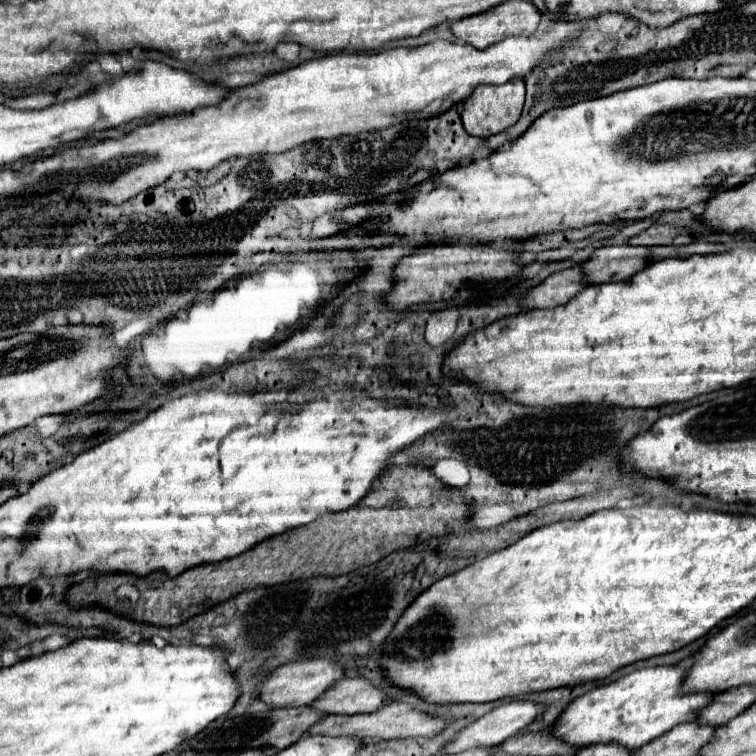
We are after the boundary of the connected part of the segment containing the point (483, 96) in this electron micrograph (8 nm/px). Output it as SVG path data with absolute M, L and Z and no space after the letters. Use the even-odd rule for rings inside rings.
M513 78L499 86L477 86L473 90L473 94L461 106L463 128L465 128L465 132L469 132L471 136L477 136L477 138L487 138L487 136L499 134L519 120L523 102L525 102L525 82L523 80Z

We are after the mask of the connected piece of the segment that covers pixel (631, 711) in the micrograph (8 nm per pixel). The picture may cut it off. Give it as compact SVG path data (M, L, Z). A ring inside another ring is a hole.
M655 666L635 670L615 682L597 686L587 694L575 698L559 716L555 736L567 744L589 746L601 742L619 742L629 750L637 750L651 740L663 736L681 722L691 722L713 700L713 692L683 694L681 684L687 676L685 666Z

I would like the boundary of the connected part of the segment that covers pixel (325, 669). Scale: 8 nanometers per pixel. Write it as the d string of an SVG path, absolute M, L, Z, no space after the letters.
M325 658L299 660L299 662L283 664L277 670L273 670L271 676L259 686L259 694L261 694L261 700L273 708L305 706L305 704L313 704L313 700L325 694L341 678L345 678L345 670L339 664L333 664L333 660L325 660Z

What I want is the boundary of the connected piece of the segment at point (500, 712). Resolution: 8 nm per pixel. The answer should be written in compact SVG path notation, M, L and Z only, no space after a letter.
M521 700L507 702L491 710L477 722L463 728L443 750L443 754L457 754L475 746L493 746L501 744L507 738L521 734L539 714L543 714L545 704Z

